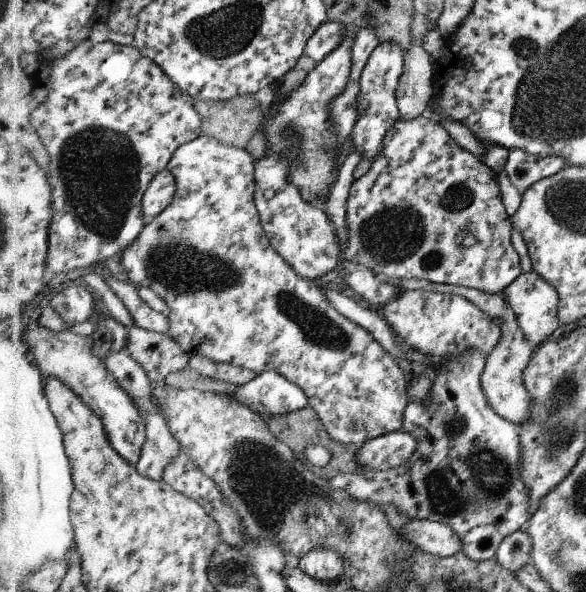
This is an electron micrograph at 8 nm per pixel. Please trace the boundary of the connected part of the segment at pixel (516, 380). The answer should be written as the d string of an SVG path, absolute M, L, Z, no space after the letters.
M380 274L380 282L392 282L396 286L400 286L403 290L420 289L425 291L432 291L437 293L450 293L453 295L460 295L466 298L468 302L473 302L474 306L486 312L492 318L500 318L502 326L500 326L500 340L494 346L494 350L490 352L490 356L484 363L484 370L480 374L480 386L484 392L485 397L489 401L489 405L506 421L513 422L514 424L522 426L522 422L530 422L532 418L532 396L529 390L526 390L525 382L522 382L522 374L533 356L533 343L525 337L524 332L520 330L518 322L516 322L516 314L512 312L512 308L506 304L504 300L504 292L500 294L488 294L470 287L461 287L458 285L446 285L442 283L430 282L426 279L412 278L412 279L392 279L388 276L384 277Z

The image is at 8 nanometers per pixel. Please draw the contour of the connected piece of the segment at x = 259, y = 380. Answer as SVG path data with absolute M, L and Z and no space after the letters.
M275 370L261 372L252 382L238 386L232 396L256 410L258 416L266 412L282 416L309 405L302 387Z

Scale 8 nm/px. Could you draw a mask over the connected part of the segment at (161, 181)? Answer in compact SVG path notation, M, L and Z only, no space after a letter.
M169 168L158 174L145 194L146 218L153 220L160 216L174 202L178 194L178 179Z

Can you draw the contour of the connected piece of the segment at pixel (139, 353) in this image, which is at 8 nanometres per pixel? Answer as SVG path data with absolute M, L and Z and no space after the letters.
M138 326L131 328L128 350L146 368L155 386L172 372L188 368L193 356L171 335Z

